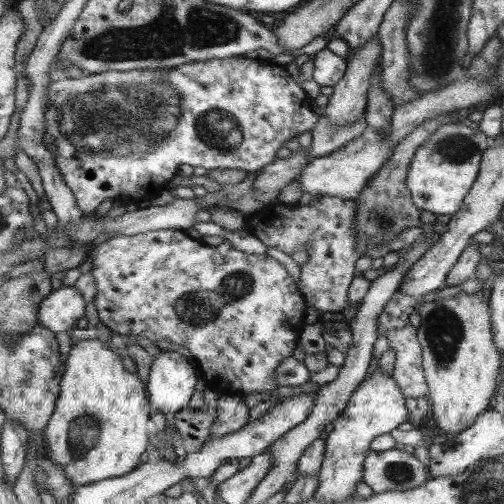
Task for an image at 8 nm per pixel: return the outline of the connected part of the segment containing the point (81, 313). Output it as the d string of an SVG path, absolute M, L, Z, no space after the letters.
M62 286L42 303L40 322L52 332L70 332L86 316L88 300L78 286Z

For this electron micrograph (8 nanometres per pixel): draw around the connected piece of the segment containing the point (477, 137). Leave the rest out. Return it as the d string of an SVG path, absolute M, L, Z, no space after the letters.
M461 122L438 128L419 148L409 168L407 184L417 208L436 216L454 215L461 211L466 196L480 175L486 150L496 142L494 137L485 136L480 129L472 129Z

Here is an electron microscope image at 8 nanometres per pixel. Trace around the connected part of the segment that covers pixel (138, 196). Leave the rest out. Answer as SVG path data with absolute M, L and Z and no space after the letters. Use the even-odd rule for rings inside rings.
M231 56L228 58L213 58L194 63L182 64L178 67L158 69L140 69L140 74L136 74L136 84L134 86L134 71L108 71L95 73L94 75L76 75L74 77L64 77L50 85L50 103L48 103L48 134L55 138L57 166L64 178L64 181L74 190L80 207L86 216L96 214L96 211L106 200L119 200L123 204L138 204L141 201L152 201L156 198L156 186L158 190L167 190L168 182L172 181L172 176L178 172L180 164L188 164L192 167L202 167L207 171L215 169L243 170L244 173L255 173L264 167L274 163L276 153L290 139L296 139L305 132L312 132L318 124L318 116L312 112L310 102L308 102L308 112L306 112L306 102L304 102L304 92L302 88L294 82L292 75L288 76L286 66L276 66L276 61L263 59L263 62L246 58L246 56Z

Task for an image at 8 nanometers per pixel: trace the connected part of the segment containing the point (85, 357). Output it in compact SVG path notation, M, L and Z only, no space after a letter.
M86 339L75 344L64 375L57 412L46 431L46 448L50 448L50 458L64 468L70 482L77 486L94 484L110 477L126 476L140 465L140 456L148 448L146 424L150 418L144 385L147 384L126 368L124 358L112 348L110 342Z

